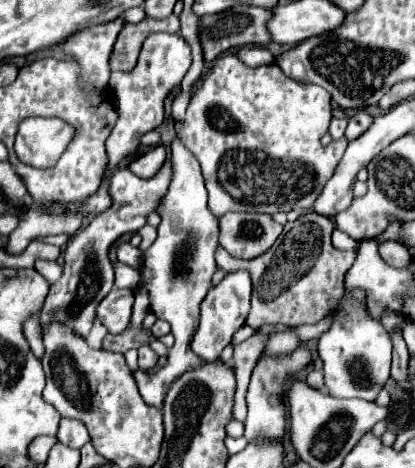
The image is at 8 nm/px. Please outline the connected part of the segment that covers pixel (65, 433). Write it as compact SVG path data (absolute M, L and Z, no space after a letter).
M60 420L58 440L68 448L82 448L90 440L90 436L80 420Z

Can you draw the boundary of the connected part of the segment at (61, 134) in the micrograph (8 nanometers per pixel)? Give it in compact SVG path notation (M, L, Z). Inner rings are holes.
M28 118L16 134L16 156L28 166L48 168L56 164L72 140L72 126L58 118Z

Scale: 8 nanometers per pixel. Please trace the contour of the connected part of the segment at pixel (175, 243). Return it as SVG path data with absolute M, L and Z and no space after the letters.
M180 138L172 140L170 162L172 162L172 180L166 196L156 208L162 222L158 226L158 238L144 252L144 262L140 266L140 284L150 294L150 310L156 314L156 318L166 320L172 326L176 342L168 352L168 364L164 368L152 372L144 370L134 372L140 396L146 400L146 404L158 408L162 408L168 384L172 384L172 380L176 380L176 376L182 376L188 368L202 364L202 360L190 350L190 342L194 330L198 328L200 302L212 288L212 276L218 268L214 254L220 246L218 218L208 208L208 192L204 188L204 176L200 172L200 164L194 158L194 154L180 142Z

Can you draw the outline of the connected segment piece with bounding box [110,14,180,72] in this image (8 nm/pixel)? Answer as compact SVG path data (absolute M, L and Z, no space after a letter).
M172 14L172 16L168 16L168 20L148 20L148 18L144 18L138 24L126 24L118 34L118 40L116 40L112 56L110 56L112 72L116 72L116 70L130 72L136 66L142 42L152 32L170 32L170 34L180 32L178 16Z

